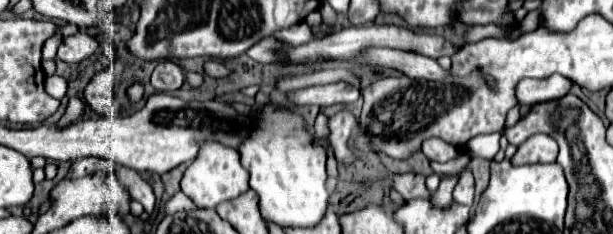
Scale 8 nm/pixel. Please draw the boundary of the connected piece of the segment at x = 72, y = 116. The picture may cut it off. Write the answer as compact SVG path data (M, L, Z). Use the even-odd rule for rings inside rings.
M71 97L63 117L56 123L58 128L63 128L79 119L84 112L85 102L77 97Z

